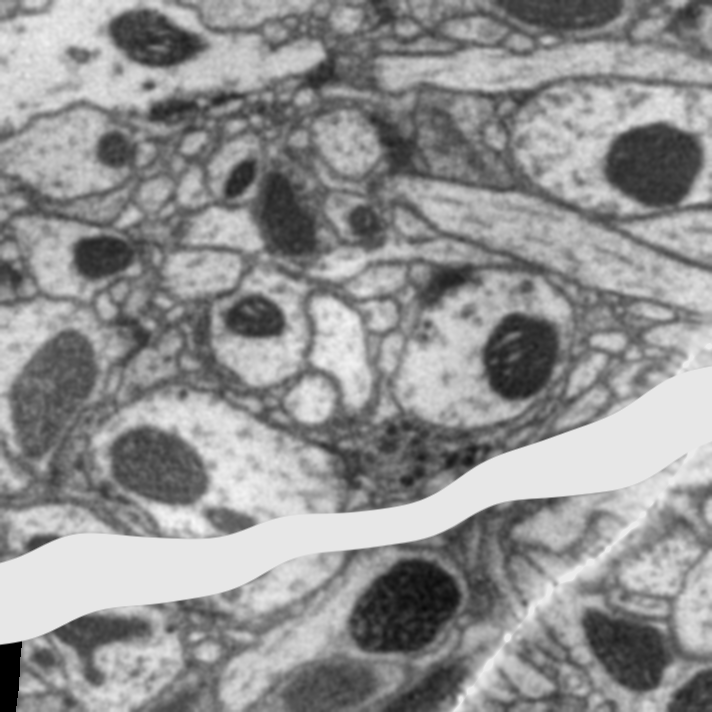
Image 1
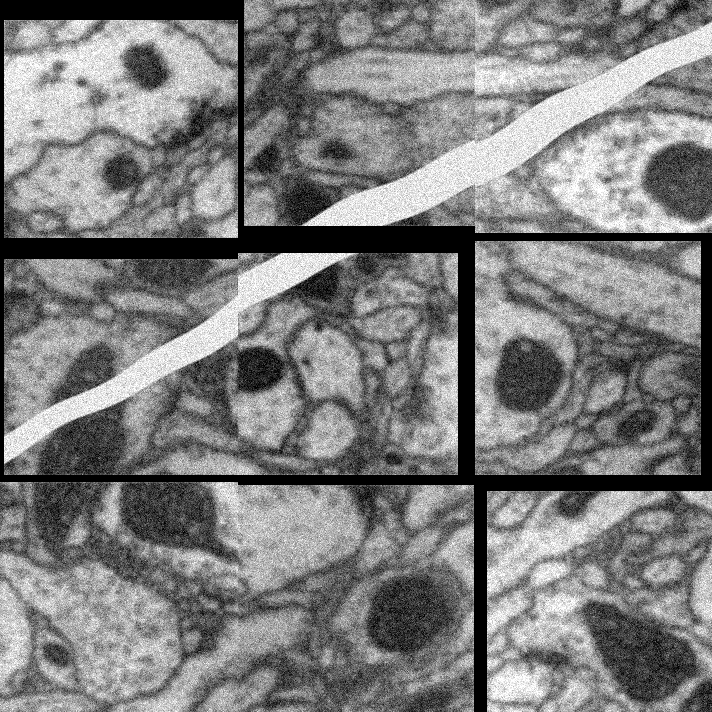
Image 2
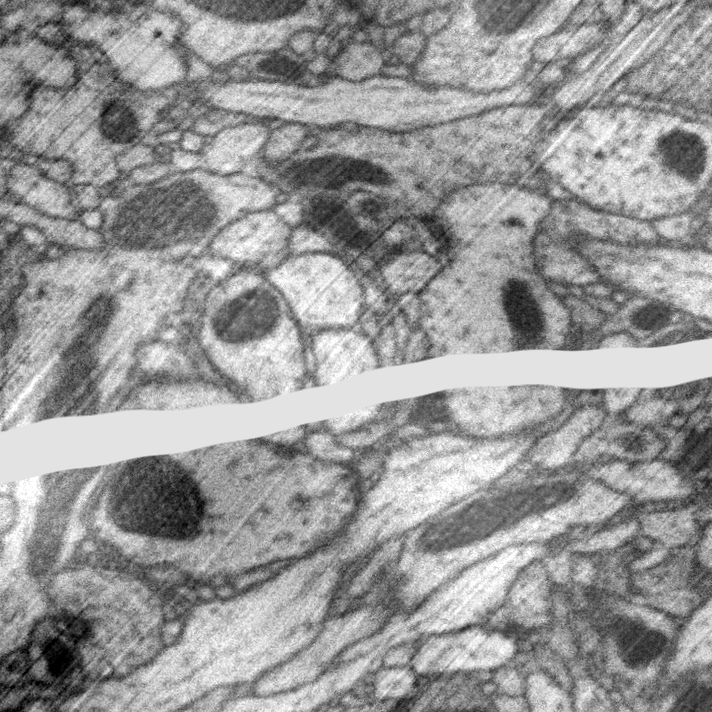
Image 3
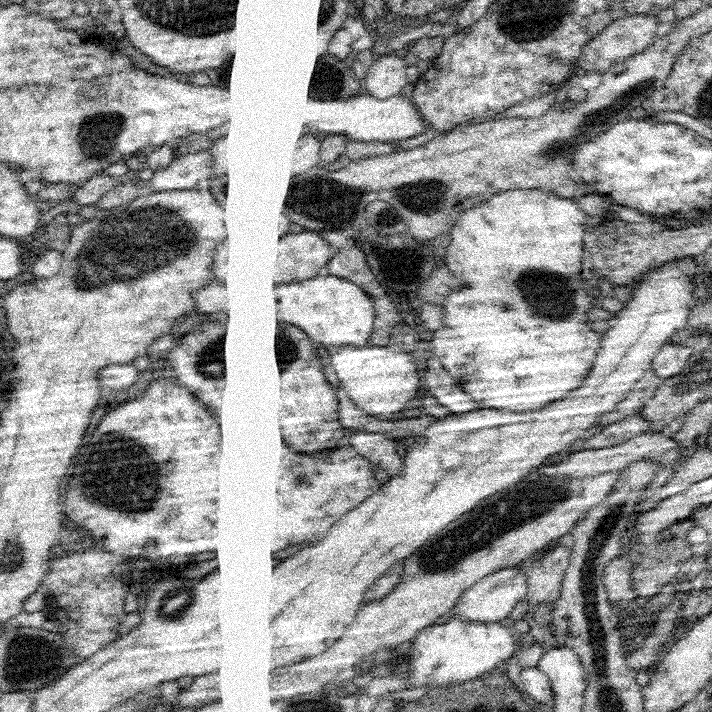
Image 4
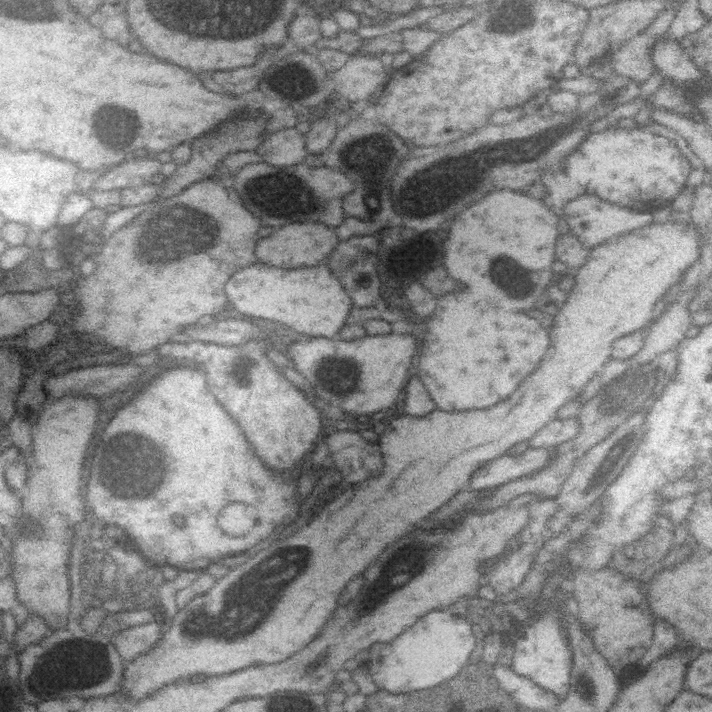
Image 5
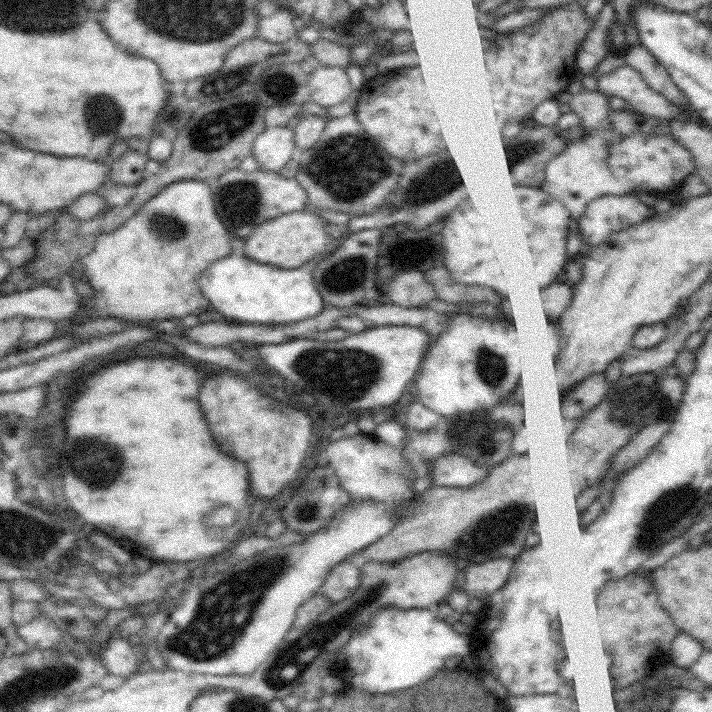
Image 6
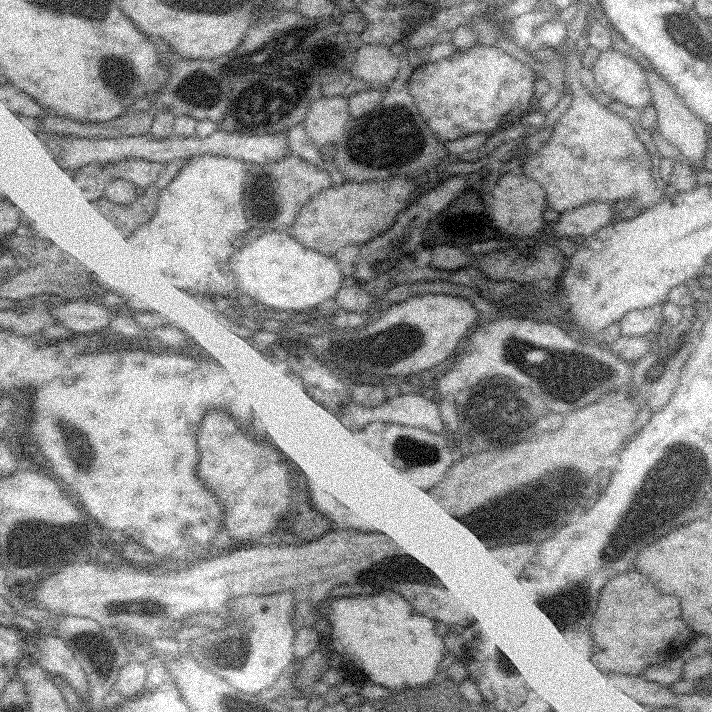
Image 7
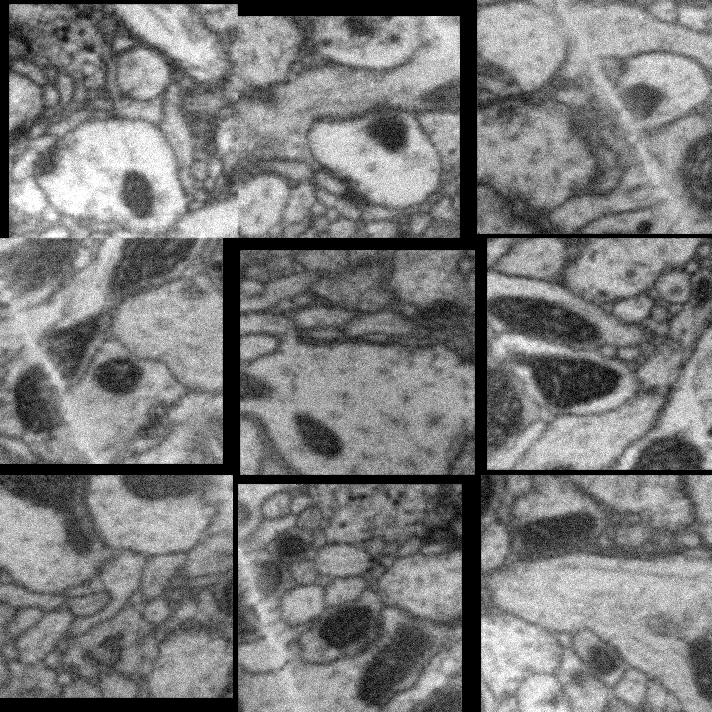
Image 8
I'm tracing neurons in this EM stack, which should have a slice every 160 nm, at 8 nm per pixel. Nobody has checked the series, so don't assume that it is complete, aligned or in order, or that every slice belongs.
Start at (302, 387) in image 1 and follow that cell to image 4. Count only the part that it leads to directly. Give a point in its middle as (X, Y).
(378, 380)

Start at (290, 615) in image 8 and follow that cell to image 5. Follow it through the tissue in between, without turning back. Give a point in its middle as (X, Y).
(284, 149)

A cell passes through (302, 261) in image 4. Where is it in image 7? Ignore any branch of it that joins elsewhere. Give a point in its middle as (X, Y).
(346, 215)

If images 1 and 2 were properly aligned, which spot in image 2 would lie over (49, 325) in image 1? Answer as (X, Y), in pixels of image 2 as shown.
(63, 364)

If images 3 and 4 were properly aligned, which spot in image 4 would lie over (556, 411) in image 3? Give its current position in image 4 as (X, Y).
(597, 394)

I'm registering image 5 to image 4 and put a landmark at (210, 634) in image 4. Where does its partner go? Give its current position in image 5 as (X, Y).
(235, 635)

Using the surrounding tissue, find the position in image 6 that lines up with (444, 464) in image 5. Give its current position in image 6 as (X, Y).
(440, 465)

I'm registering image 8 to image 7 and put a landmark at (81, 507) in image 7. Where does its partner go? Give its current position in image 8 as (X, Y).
(581, 501)

